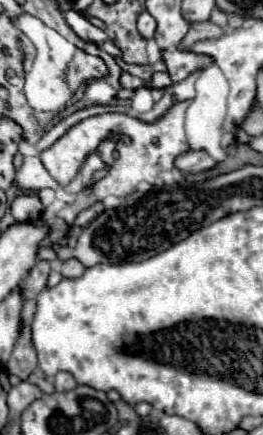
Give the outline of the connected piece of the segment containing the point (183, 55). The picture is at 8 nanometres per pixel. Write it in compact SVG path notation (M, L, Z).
M161 51L163 61L169 67L169 77L173 83L183 81L187 75L191 75L193 71L201 69L201 67L209 67L213 65L213 57L211 55L199 55L199 53L191 53L191 51Z

